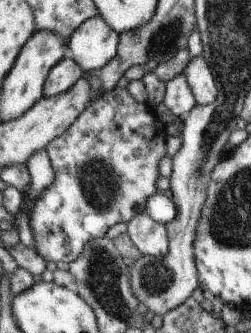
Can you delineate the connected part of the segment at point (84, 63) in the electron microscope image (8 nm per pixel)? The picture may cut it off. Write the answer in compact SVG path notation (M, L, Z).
M99 16L84 22L69 39L69 56L79 62L84 72L99 72L115 56L120 45L120 34Z

